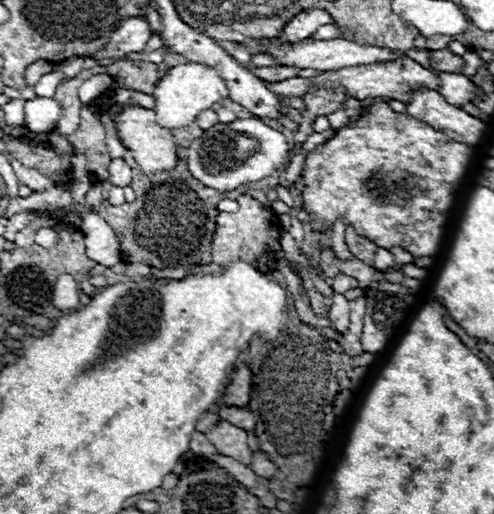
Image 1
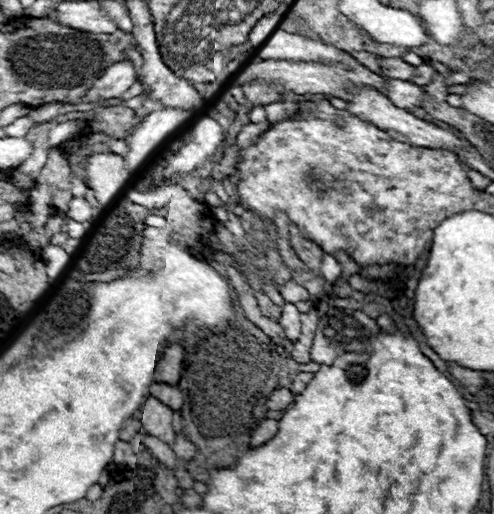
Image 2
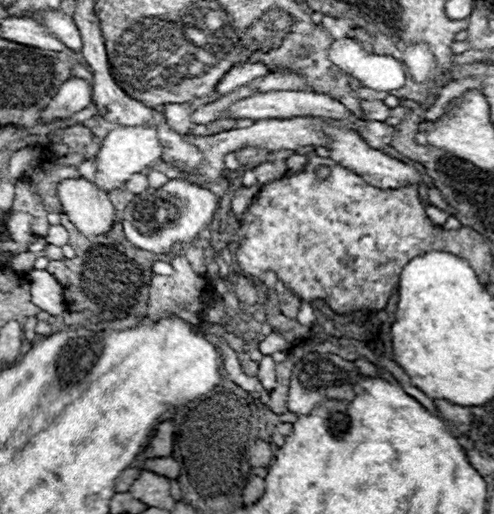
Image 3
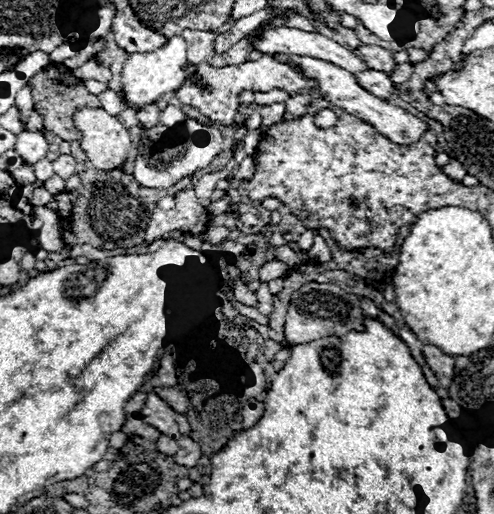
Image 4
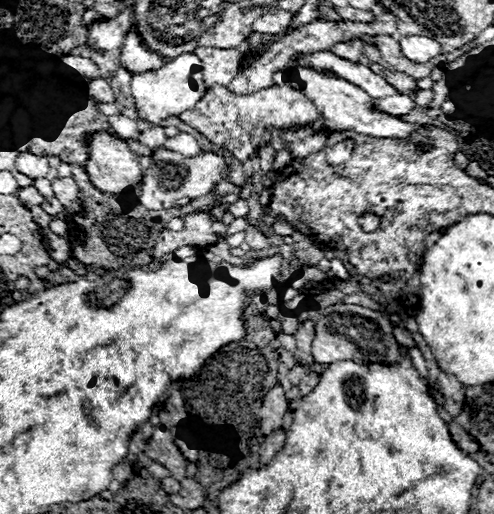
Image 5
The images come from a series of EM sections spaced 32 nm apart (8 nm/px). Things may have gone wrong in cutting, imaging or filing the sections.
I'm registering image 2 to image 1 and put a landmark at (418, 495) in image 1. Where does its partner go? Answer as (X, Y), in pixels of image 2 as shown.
(393, 508)

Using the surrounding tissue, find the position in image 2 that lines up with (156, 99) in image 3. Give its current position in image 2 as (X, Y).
(197, 77)

